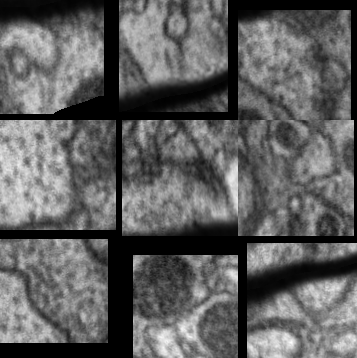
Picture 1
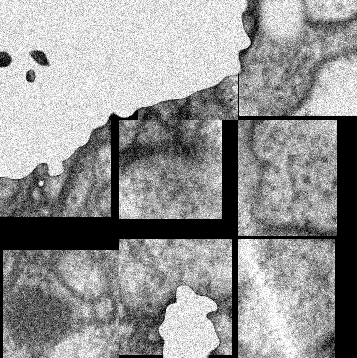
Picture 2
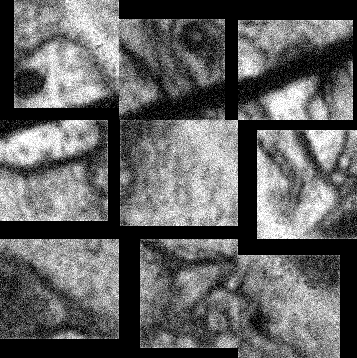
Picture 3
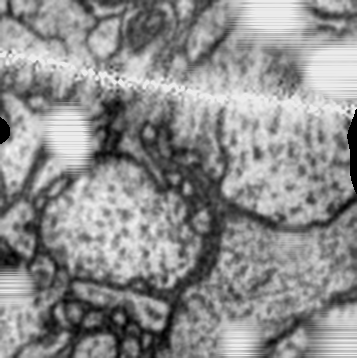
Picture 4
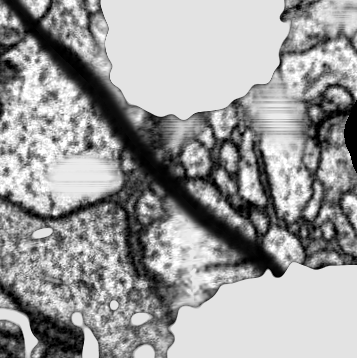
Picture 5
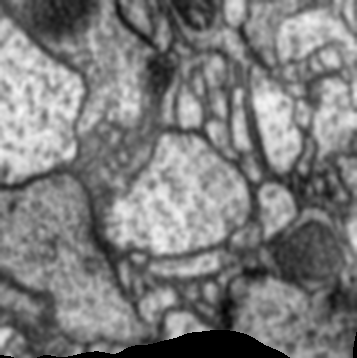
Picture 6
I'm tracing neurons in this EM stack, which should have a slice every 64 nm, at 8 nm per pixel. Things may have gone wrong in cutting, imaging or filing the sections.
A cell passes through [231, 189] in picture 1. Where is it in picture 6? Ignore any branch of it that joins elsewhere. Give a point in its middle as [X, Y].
[219, 103]

